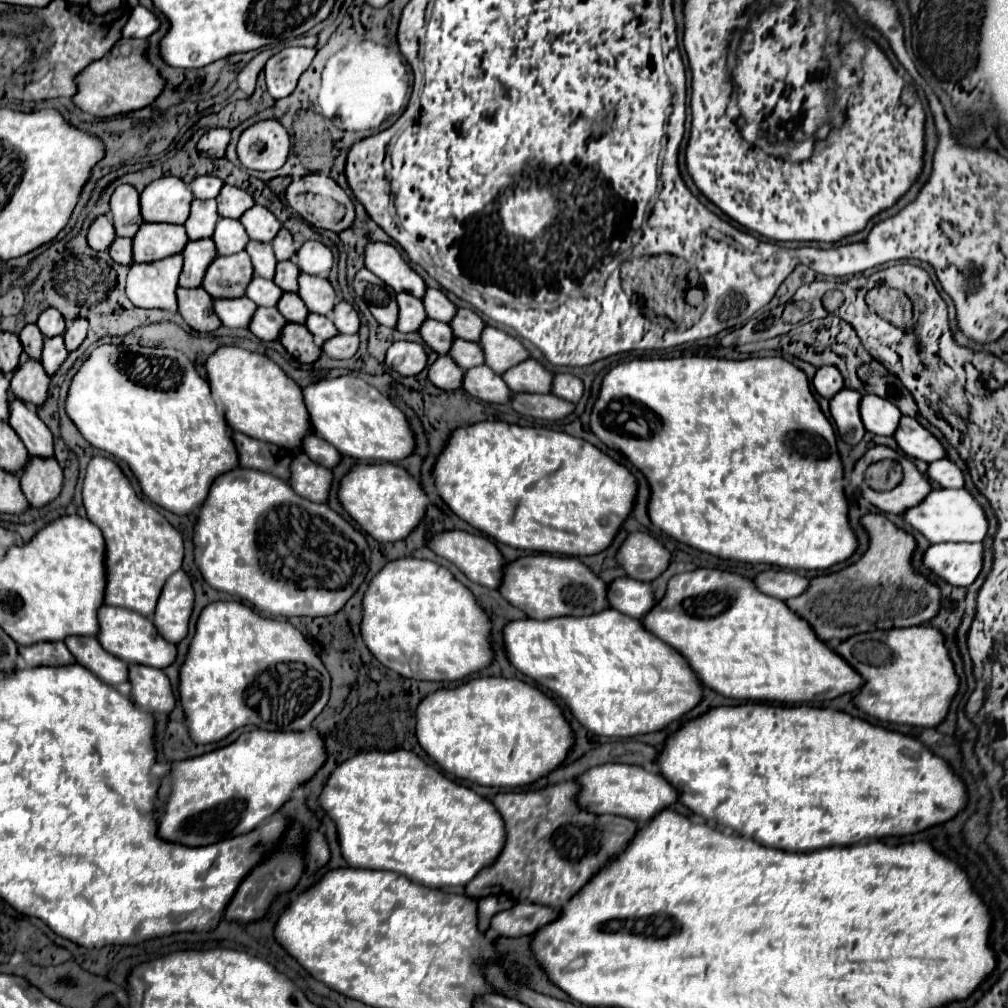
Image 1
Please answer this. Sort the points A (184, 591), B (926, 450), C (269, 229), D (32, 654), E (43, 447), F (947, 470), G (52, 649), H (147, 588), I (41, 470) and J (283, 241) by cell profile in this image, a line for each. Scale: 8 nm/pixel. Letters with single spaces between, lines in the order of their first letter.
A
B
C
D G
E
F
H
I
J

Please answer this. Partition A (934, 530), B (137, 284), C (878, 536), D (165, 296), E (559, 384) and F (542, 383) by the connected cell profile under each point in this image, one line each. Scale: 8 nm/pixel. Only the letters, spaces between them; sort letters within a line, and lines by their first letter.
A
B D
C
E
F

